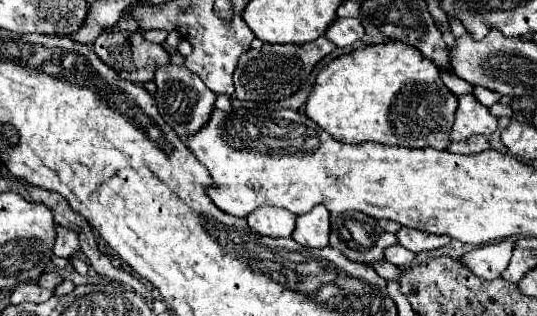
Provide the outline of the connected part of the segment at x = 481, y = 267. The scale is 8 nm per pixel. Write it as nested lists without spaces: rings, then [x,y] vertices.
[[[505,239],[499,243],[487,243],[479,249],[473,249],[461,257],[461,261],[481,279],[497,279],[501,277],[503,269],[509,265],[515,241]]]

